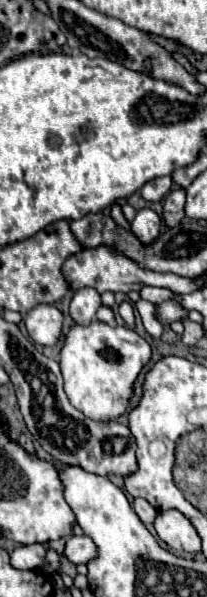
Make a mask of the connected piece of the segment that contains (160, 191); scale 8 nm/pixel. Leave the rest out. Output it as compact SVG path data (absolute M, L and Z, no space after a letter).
M161 176L161 178L155 178L155 180L149 180L143 188L141 188L141 196L149 202L157 202L157 200L163 200L169 190L173 188L173 180L171 176Z

